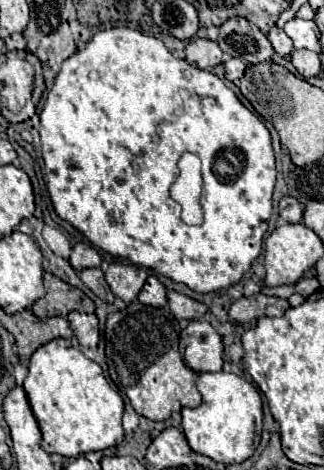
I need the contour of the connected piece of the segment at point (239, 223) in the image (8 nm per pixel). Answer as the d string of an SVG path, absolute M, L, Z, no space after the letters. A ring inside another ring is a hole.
M111 27L97 31L85 45L83 49L75 51L69 59L63 61L61 71L53 79L53 87L47 95L45 107L41 111L41 153L45 159L45 175L47 175L47 189L53 201L53 207L57 215L65 221L69 221L75 229L81 229L85 237L99 249L127 259L133 265L153 269L155 273L161 273L177 283L185 283L189 289L197 293L211 293L219 291L223 287L229 287L237 283L243 273L251 267L251 261L261 253L261 243L263 235L267 231L267 221L271 217L271 195L275 186L275 155L271 149L271 135L269 129L259 121L255 113L251 113L239 99L237 95L213 73L197 69L195 65L189 65L185 59L173 57L173 53L165 47L165 43L157 37L143 35L141 31L129 29L129 27ZM191 151L201 157L203 161L203 209L205 209L205 223L199 227L187 227L179 219L179 205L169 197L169 185L175 181L179 169L177 169L177 159L185 153Z

